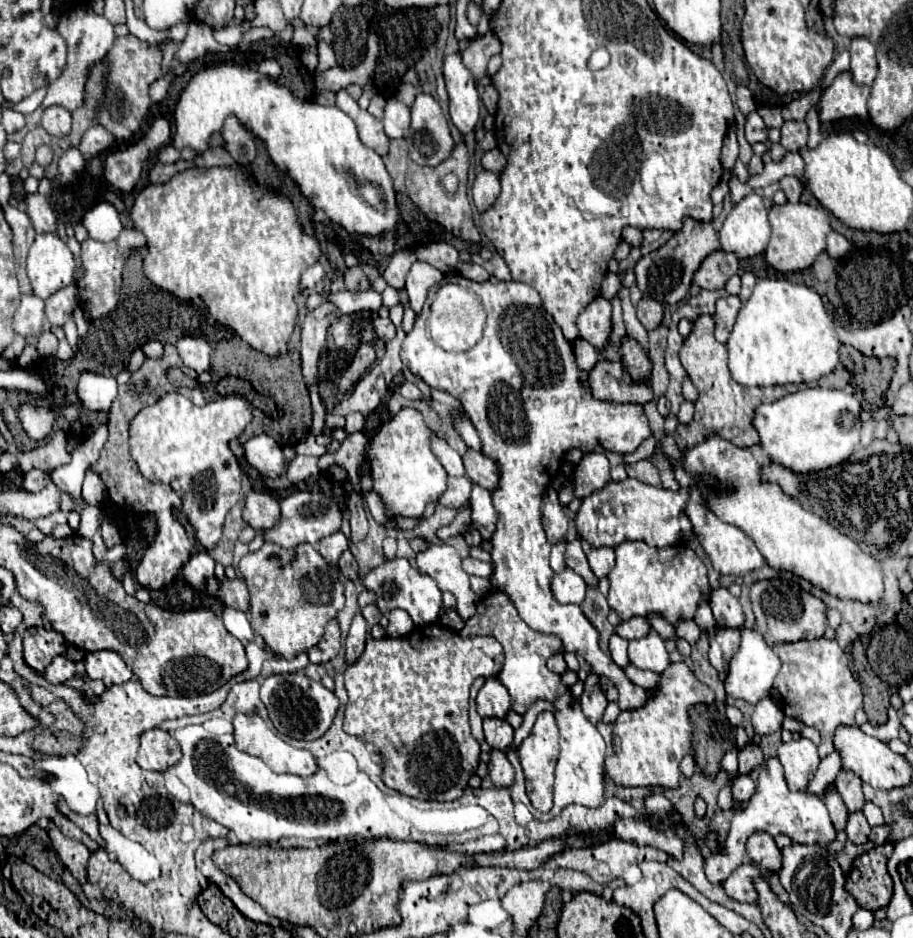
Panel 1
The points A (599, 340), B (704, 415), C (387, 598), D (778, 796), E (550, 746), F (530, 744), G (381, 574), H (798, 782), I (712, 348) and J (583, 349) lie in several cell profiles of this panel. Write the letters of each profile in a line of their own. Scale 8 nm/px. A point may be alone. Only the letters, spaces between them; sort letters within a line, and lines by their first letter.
A
B I
C G
D
E F
H
J

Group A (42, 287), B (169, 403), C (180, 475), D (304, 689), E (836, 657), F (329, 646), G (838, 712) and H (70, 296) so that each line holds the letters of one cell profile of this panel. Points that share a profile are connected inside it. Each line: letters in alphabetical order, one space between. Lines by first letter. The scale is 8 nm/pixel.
A
B C
D
E G
F
H

